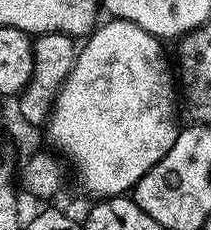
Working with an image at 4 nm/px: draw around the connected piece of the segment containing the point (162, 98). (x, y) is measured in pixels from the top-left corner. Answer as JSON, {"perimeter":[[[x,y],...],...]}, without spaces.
{"perimeter":[[[111,18],[89,32],[86,44],[74,56],[74,68],[68,73],[48,120],[50,139],[59,147],[61,158],[78,174],[82,187],[94,197],[122,197],[127,194],[172,149],[180,130],[174,116],[176,75],[172,63],[162,52],[163,40],[149,35],[140,25]]]}

